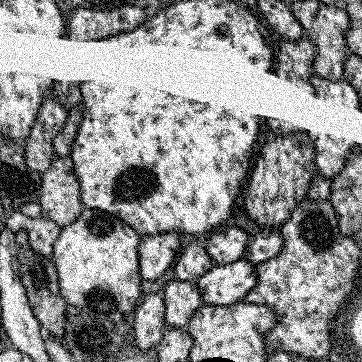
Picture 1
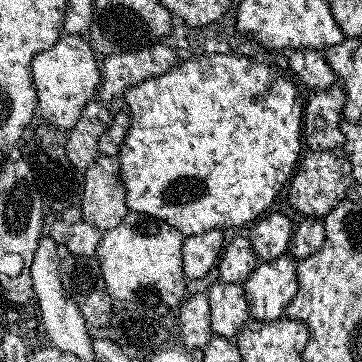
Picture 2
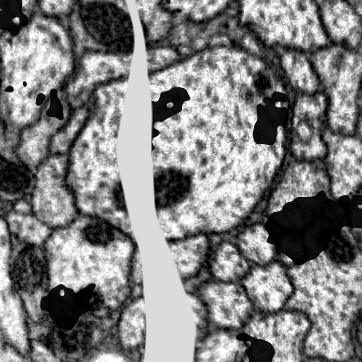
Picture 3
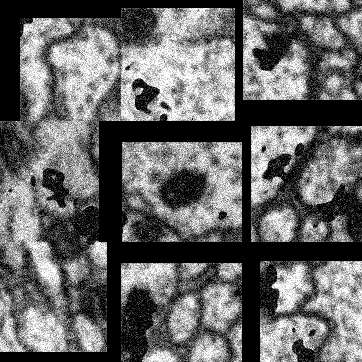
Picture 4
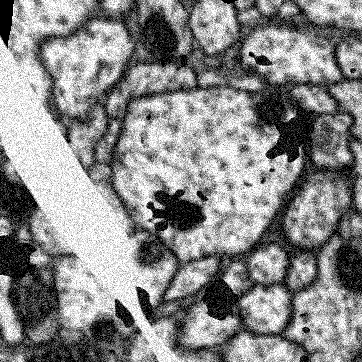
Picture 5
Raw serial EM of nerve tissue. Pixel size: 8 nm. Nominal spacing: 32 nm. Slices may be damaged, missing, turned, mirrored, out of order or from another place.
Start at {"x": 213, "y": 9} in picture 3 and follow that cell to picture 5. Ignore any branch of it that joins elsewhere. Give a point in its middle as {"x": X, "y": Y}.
{"x": 213, "y": 22}

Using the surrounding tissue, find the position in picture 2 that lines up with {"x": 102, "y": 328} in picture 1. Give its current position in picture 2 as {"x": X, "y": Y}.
{"x": 149, "y": 320}

